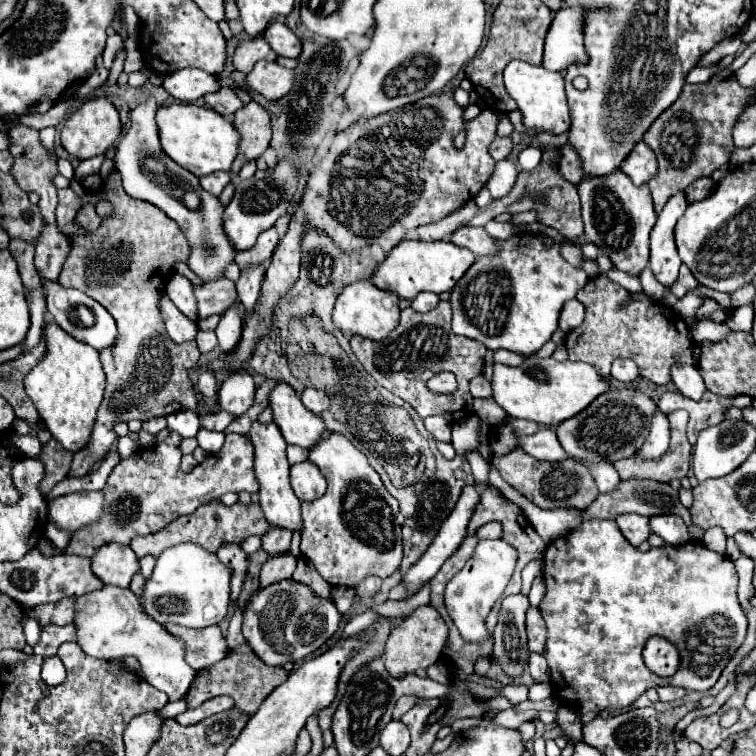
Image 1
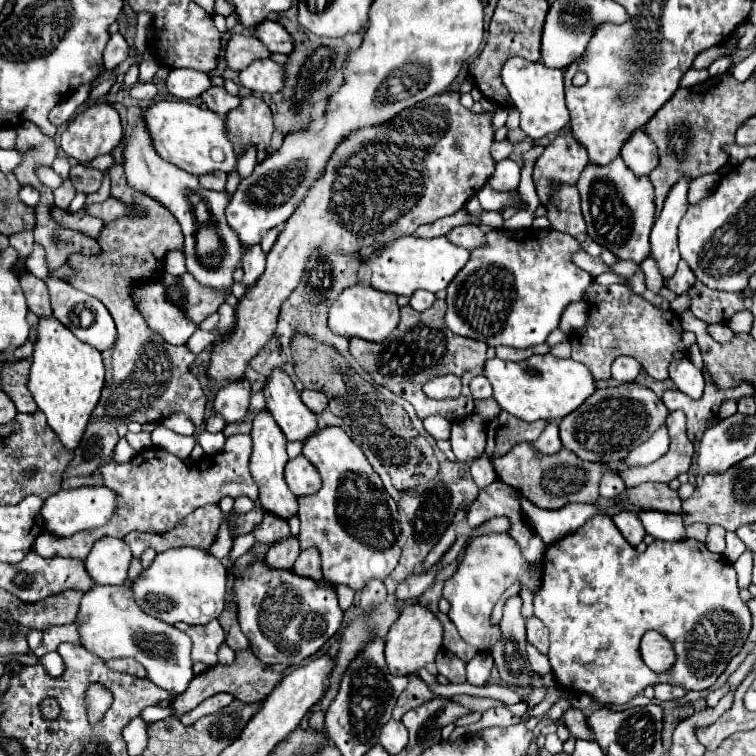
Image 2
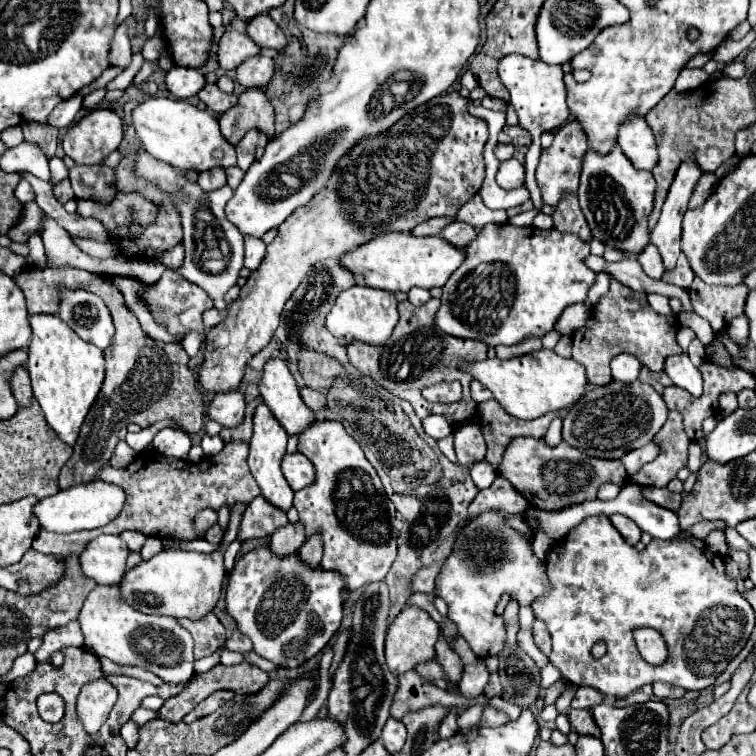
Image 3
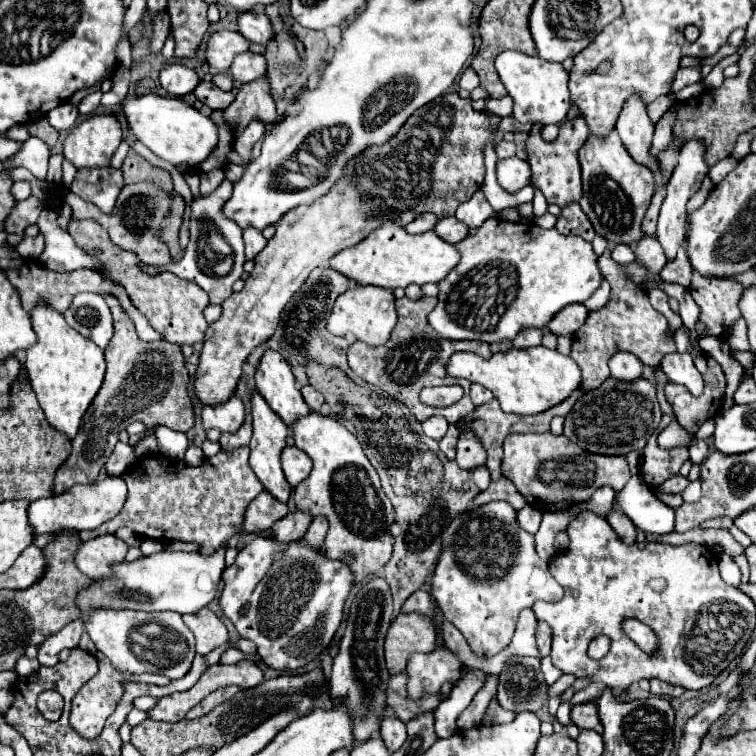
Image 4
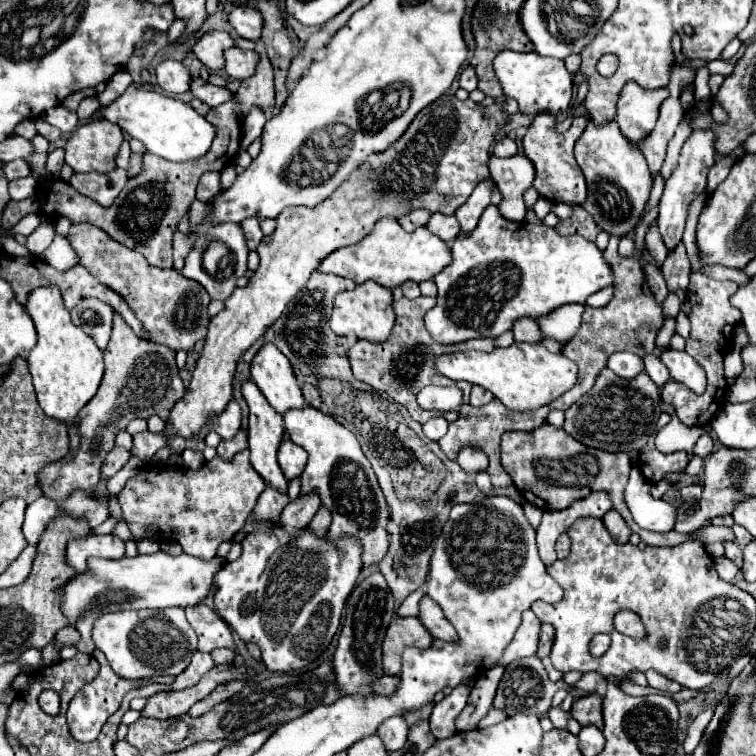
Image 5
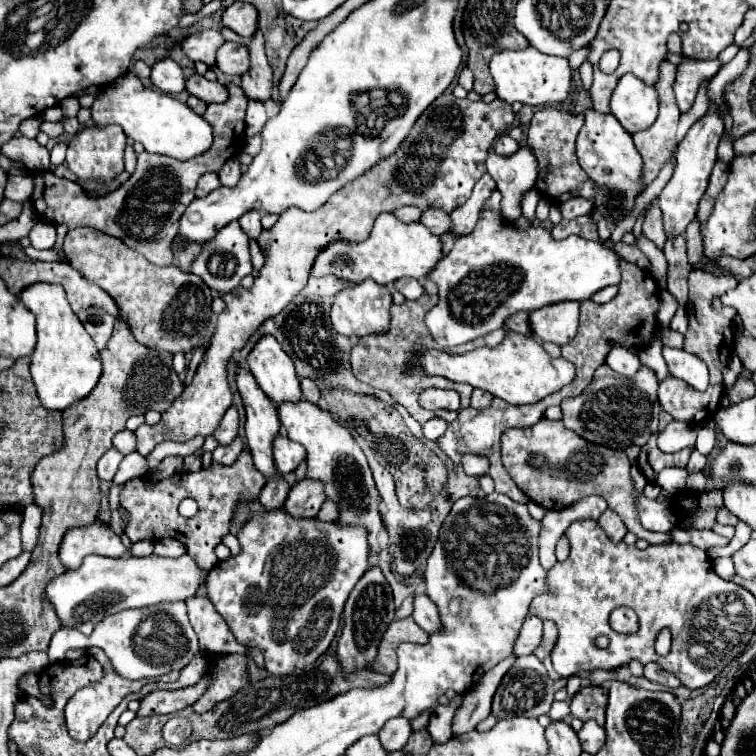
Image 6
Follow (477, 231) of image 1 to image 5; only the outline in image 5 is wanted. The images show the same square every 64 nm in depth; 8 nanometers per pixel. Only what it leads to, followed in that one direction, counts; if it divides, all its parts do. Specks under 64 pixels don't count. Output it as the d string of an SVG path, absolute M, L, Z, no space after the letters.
M434 212L432 216L430 216L430 220L428 220L428 230L432 232L432 234L436 234L436 236L440 236L442 240L452 240L452 238L456 238L458 236L458 232L460 232L460 224L458 224L458 220L454 218L454 216L446 216L446 214L440 214L440 212Z

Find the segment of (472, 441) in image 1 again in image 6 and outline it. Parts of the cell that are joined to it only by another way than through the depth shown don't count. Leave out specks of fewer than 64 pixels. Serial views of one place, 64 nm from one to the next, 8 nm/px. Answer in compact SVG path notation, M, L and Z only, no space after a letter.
M466 454L466 456L462 458L462 468L464 468L464 470L470 474L470 476L480 478L480 476L488 474L488 470L490 470L490 462L488 462L484 456Z

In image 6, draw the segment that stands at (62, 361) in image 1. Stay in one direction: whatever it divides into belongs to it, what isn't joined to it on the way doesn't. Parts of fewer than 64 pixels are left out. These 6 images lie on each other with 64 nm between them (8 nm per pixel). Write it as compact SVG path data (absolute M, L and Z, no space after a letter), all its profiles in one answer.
M46 282L30 284L20 292L20 300L30 312L36 314L38 344L30 356L32 358L30 372L38 388L38 398L44 408L62 412L76 400L88 396L96 386L102 374L98 350L90 334L84 330L80 318L72 312L66 300L66 292L60 284L46 284Z

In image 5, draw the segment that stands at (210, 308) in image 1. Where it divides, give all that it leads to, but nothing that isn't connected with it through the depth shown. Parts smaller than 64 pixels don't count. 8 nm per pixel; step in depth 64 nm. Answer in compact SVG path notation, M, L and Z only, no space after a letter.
M92 224L70 226L68 240L78 256L78 264L124 298L124 302L142 322L142 328L148 334L148 342L162 344L172 350L192 350L196 342L206 338L210 324L210 296L196 280L182 276L176 268L166 270L150 266L146 258L140 256L140 252L126 248Z

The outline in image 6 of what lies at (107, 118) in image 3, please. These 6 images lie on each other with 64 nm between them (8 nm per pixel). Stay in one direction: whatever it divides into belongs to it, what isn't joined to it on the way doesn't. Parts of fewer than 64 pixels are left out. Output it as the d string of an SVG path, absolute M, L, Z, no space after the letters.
M88 126L82 128L68 144L66 152L66 164L72 170L72 174L80 182L98 182L98 190L84 190L90 198L102 198L108 194L108 186L124 172L124 148L126 148L126 136L120 126Z

